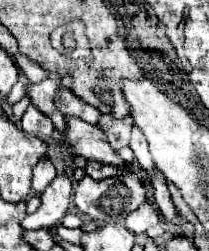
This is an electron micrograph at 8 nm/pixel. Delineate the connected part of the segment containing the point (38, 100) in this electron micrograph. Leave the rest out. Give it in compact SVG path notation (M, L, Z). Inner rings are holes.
M43 80L43 82L35 82L35 84L27 86L27 96L29 96L31 104L35 108L39 108L39 112L49 116L53 120L55 128L59 132L63 132L65 130L65 116L53 104L55 92L57 92L57 82L55 80Z

